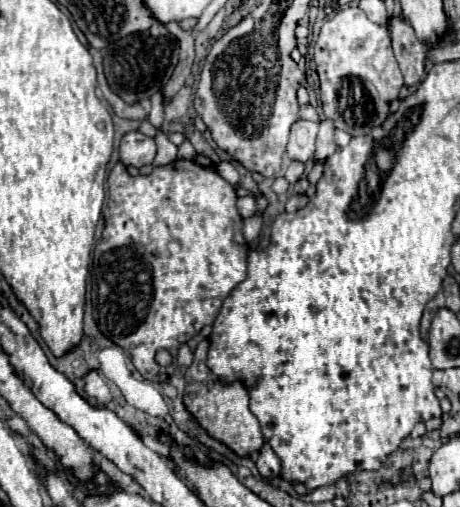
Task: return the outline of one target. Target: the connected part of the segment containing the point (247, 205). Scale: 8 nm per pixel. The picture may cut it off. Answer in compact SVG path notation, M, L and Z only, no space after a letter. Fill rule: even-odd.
M240 197L238 199L238 211L240 215L246 219L246 217L252 217L254 211L256 211L256 199L254 197Z

